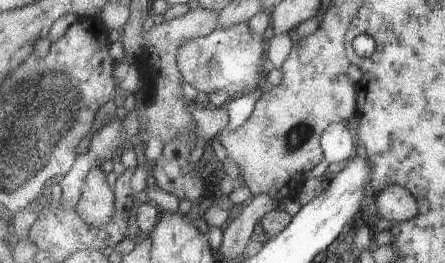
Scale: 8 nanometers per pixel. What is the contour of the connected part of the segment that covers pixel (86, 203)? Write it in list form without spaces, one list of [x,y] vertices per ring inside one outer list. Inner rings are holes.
[[[99,167],[88,172],[76,207],[84,221],[97,228],[107,225],[117,200],[115,188],[108,185],[106,174]]]

